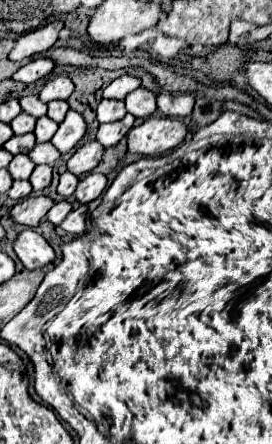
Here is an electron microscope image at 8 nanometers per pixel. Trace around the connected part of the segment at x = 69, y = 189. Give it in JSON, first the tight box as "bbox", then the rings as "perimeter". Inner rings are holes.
{"bbox":[57,172,79,198],"perimeter":[[[63,172],[63,174],[61,174],[61,180],[59,180],[59,186],[57,186],[57,192],[59,192],[63,198],[69,198],[69,196],[73,196],[77,184],[79,184],[79,178],[77,178],[75,174]]]}

